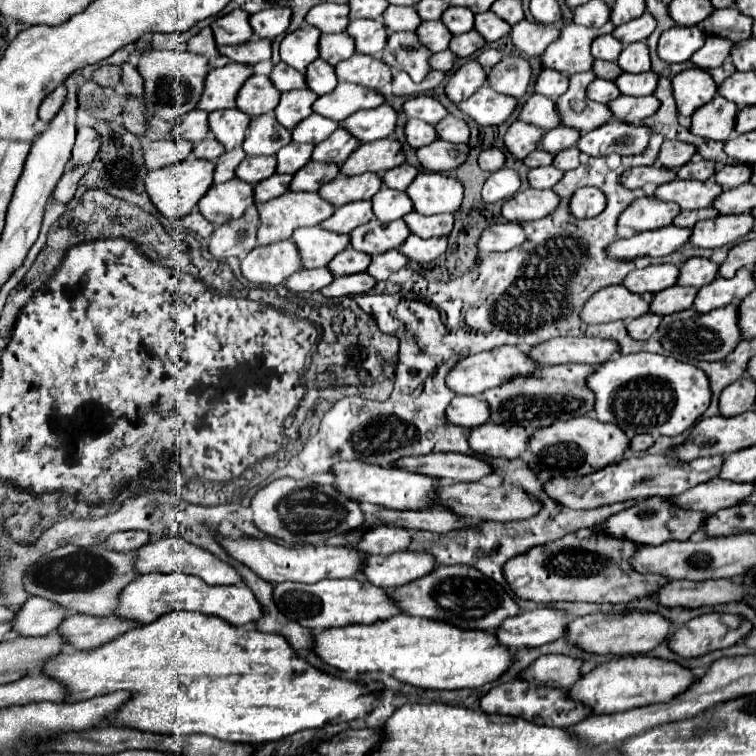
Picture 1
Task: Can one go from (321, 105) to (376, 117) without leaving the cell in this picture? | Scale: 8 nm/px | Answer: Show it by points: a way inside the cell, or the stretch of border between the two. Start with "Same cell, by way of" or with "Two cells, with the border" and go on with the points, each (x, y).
Two cells, with the border (340, 123), (345, 118), (351, 116), (351, 114), (354, 114), (356, 111), (368, 110), (377, 106), (381, 106), (381, 104), (384, 104), (385, 102)

